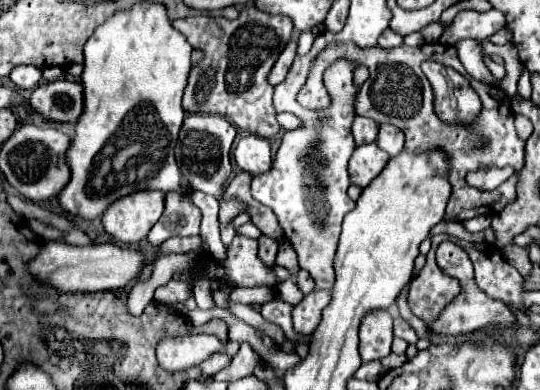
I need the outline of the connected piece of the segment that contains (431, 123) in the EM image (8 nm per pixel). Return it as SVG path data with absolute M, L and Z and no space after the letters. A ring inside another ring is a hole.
M434 42L434 44L422 44L422 46L418 46L418 48L398 46L398 48L390 48L390 50L384 50L384 48L380 48L380 46L376 46L376 48L366 48L366 50L358 50L358 48L352 46L352 44L348 44L348 46L346 46L346 44L328 46L328 48L318 56L318 60L314 62L314 66L312 66L312 70L310 70L310 76L308 76L308 82L306 82L304 88L298 92L298 102L300 102L302 106L306 106L306 108L316 108L316 110L328 108L328 106L330 106L332 100L330 100L330 94L328 94L328 90L326 90L326 86L324 86L323 74L324 70L326 70L330 64L334 64L334 62L340 60L340 58L344 58L344 60L348 60L348 62L354 62L354 64L358 64L358 66L368 66L368 70L370 70L370 78L358 88L358 94L356 94L356 100L354 100L354 110L356 110L356 114L368 116L368 118L372 118L372 120L378 122L378 124L384 124L384 122L386 122L386 124L400 126L400 128L404 130L404 134L406 134L406 150L410 150L410 152L422 152L422 150L428 150L428 148L432 148L432 146L440 146L440 148L446 150L446 154L450 156L450 184L452 184L452 196L450 196L450 202L448 202L448 208L446 208L446 220L456 220L456 222L460 222L460 220L468 220L468 218L474 218L474 216L498 214L508 202L514 200L514 196L516 196L516 174L510 176L504 184L500 184L500 186L498 186L496 190L492 190L492 192L484 192L484 190L478 190L478 188L474 188L474 186L468 186L466 180L464 180L464 176L466 176L468 170L476 170L476 168L482 166L482 164L512 166L512 168L518 172L518 170L524 166L524 140L520 140L518 134L516 134L514 116L512 116L512 110L510 110L510 98L508 98L506 94L502 94L498 86L474 80L468 72L464 70L462 62L458 60L454 46L444 46L444 44L438 44L438 42ZM426 60L432 60L447 67L451 65L452 68L462 74L462 76L466 76L474 90L480 94L482 110L480 110L477 120L472 125L464 127L446 124L440 122L440 118L434 114L434 108L432 108L432 88L430 88L430 84L428 84L428 80L426 80L422 68L420 68L420 64ZM478 138L488 138L488 140L486 140L488 144L486 144L486 146L480 145L480 140L485 139Z

